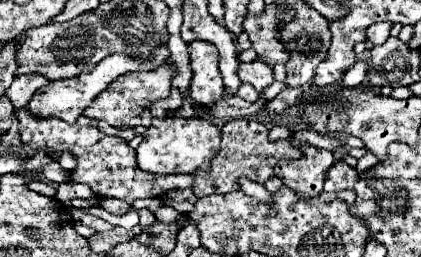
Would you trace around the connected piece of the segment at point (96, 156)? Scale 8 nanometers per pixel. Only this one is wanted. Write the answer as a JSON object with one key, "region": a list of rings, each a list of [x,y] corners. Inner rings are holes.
{"region":[[[17,109],[19,133],[23,145],[35,151],[55,151],[71,153],[77,161],[77,167],[71,171],[75,183],[89,185],[99,197],[117,197],[127,203],[139,197],[161,197],[173,189],[187,189],[193,185],[193,175],[151,175],[137,167],[135,149],[121,137],[107,137],[97,127],[69,125],[61,119],[37,119],[27,109]]]}

